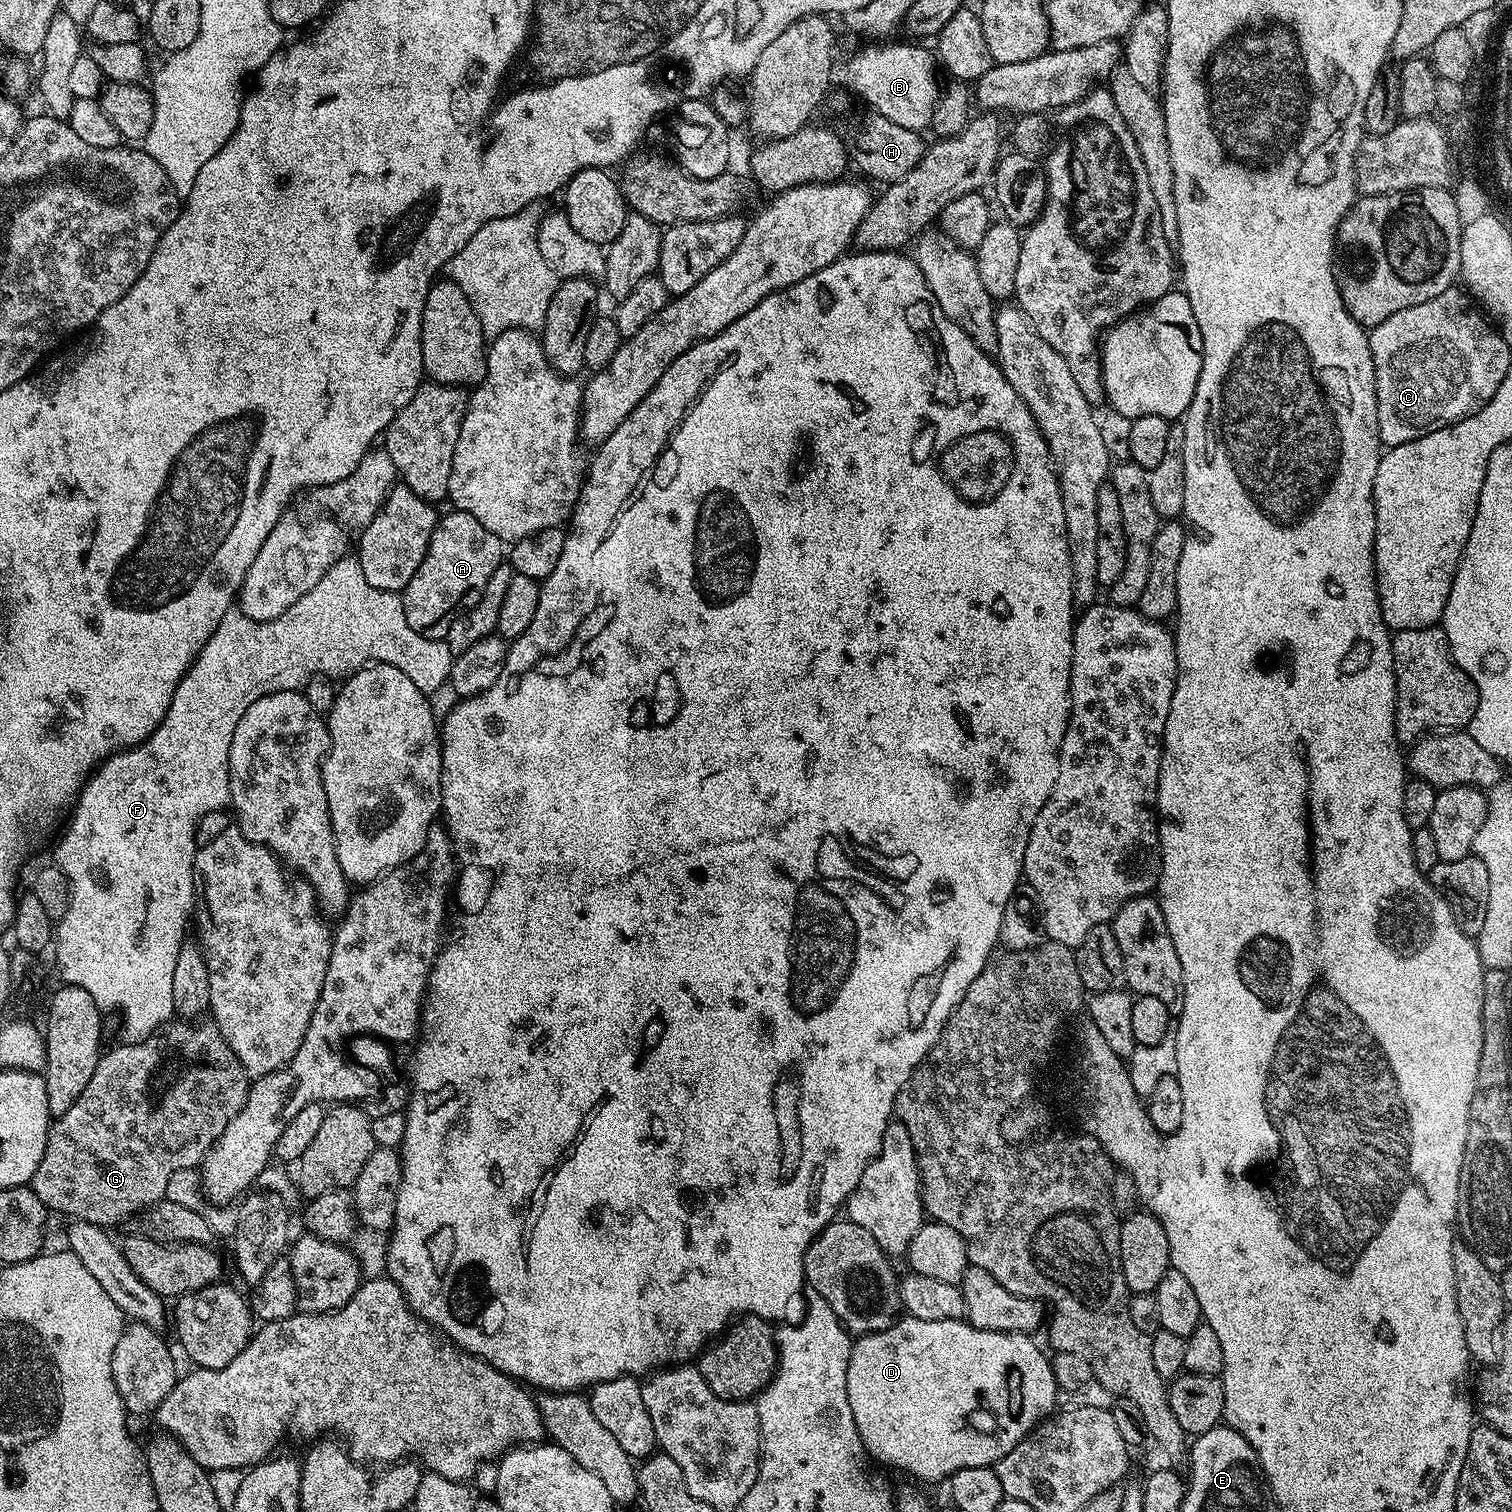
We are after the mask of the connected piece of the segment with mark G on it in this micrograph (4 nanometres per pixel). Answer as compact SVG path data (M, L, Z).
M183 1018L173 1019L156 1032L150 1032L146 1039L135 1042L121 1043L121 1048L112 1048L101 1055L98 1066L94 1070L94 1075L90 1082L86 1082L86 1090L70 1106L70 1110L59 1113L51 1121L48 1130L48 1141L46 1142L46 1154L42 1154L42 1162L38 1162L38 1170L34 1170L34 1178L31 1182L31 1189L34 1194L43 1202L45 1209L53 1213L65 1212L68 1218L94 1222L101 1226L113 1226L112 1224L123 1225L132 1219L133 1216L144 1212L158 1201L165 1199L169 1195L168 1183L175 1178L179 1172L184 1172L187 1168L195 1169L204 1163L204 1155L208 1153L216 1144L216 1139L230 1126L230 1122L242 1110L242 1106L248 1097L250 1087L250 1077L248 1071L238 1062L234 1050L222 1038L222 1034L216 1021L211 1018L200 1018L195 1022L189 1022Z

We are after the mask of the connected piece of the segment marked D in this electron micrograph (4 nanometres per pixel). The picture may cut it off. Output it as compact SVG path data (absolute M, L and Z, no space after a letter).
M905 1315L881 1332L870 1332L861 1335L853 1343L850 1362L846 1370L846 1398L850 1398L850 1414L854 1414L854 1426L860 1435L863 1451L869 1452L880 1464L888 1468L897 1468L900 1472L909 1472L920 1480L940 1480L952 1476L958 1470L966 1470L970 1466L987 1468L994 1466L1018 1442L1024 1439L1036 1425L1053 1415L1058 1397L1058 1389L1054 1382L1052 1365L1049 1357L1040 1353L1038 1345L1032 1341L1031 1335L1016 1332L991 1332L990 1330L976 1329L963 1319L948 1321L923 1321L920 1318Z

